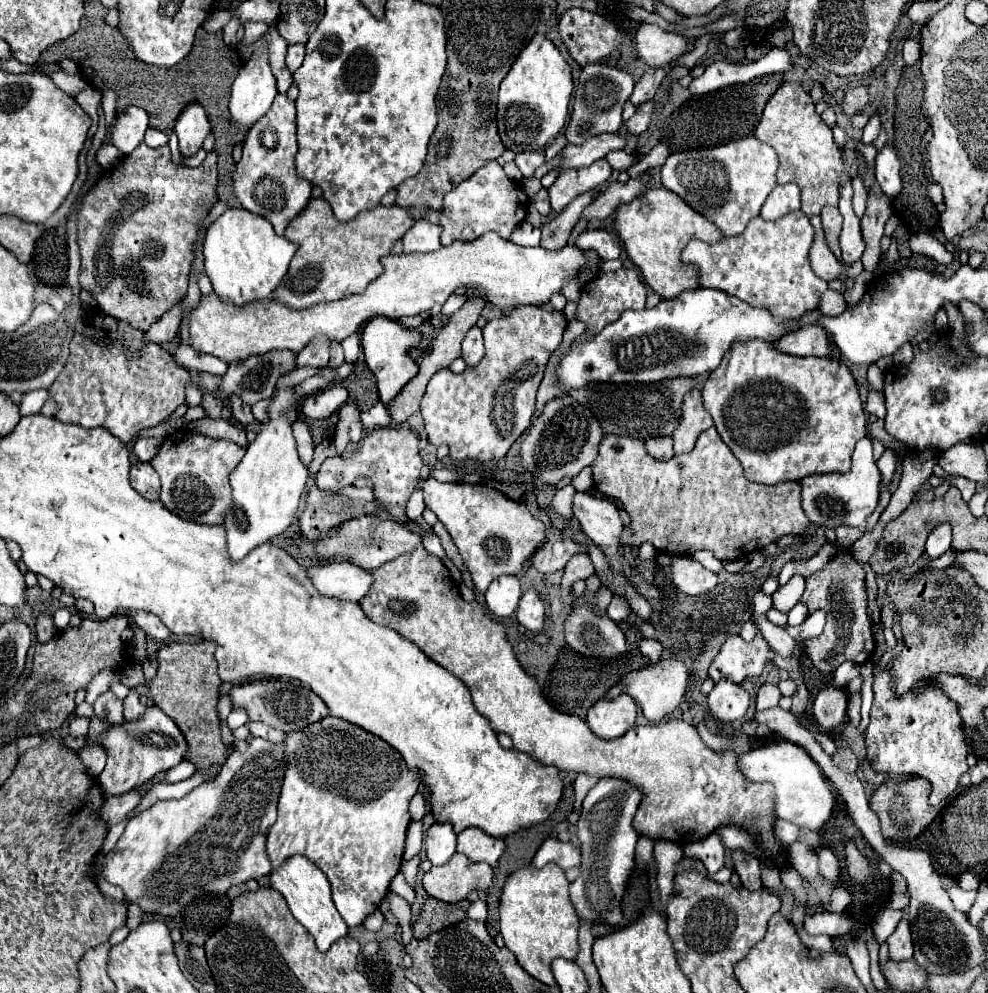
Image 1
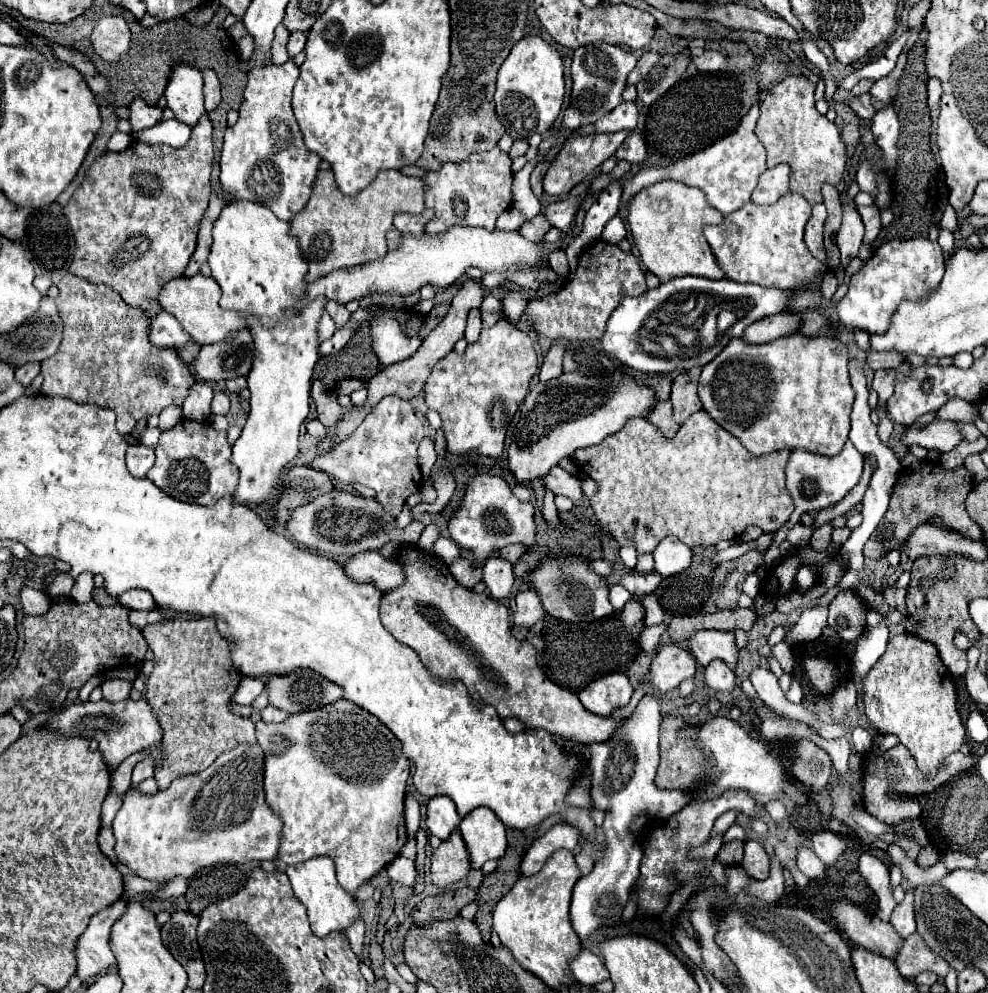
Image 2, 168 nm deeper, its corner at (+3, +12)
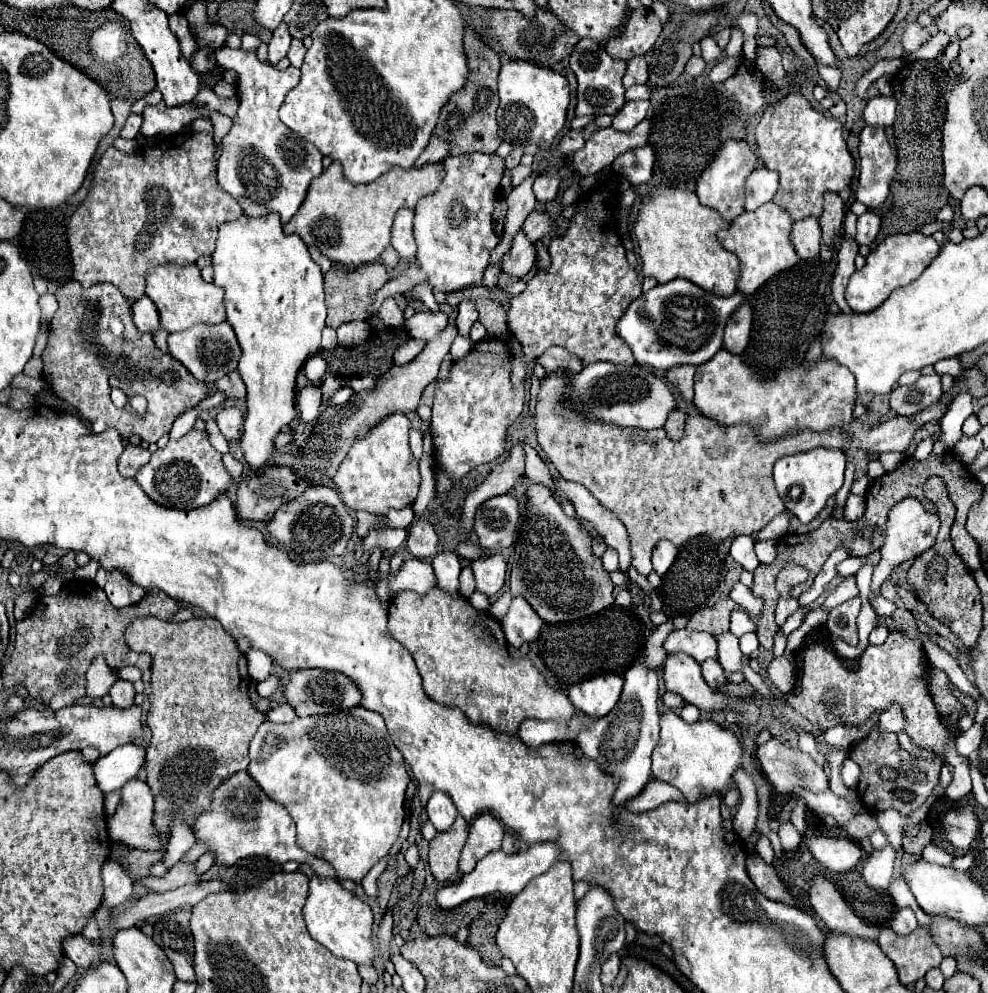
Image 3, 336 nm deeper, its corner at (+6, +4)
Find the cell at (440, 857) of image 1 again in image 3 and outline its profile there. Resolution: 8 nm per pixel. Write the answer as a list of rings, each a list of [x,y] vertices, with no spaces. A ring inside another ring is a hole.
[[[437,791],[437,793],[433,793],[433,795],[429,797],[427,815],[429,815],[429,821],[433,823],[433,827],[435,827],[439,833],[443,833],[443,831],[447,831],[447,829],[453,825],[453,821],[457,819],[459,813],[457,813],[453,801],[451,801],[447,795],[441,793],[441,791]]]

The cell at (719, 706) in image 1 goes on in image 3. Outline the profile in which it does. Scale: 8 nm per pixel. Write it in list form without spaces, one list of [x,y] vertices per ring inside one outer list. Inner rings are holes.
[[[709,659],[709,661],[705,661],[703,665],[701,665],[701,669],[703,669],[703,679],[707,681],[707,685],[711,687],[711,689],[721,689],[721,687],[725,687],[729,681],[727,681],[727,677],[725,677],[725,673],[723,673],[723,669],[719,667],[719,663],[715,661],[715,659]]]

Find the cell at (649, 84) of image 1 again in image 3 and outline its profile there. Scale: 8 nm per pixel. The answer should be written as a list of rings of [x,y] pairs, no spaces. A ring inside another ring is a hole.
[[[633,57],[627,63],[627,73],[623,77],[623,87],[629,89],[633,85],[643,85],[647,83],[647,63],[643,57]]]

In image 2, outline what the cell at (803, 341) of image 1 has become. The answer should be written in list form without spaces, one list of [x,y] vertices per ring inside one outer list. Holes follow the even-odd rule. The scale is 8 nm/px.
[[[768,315],[768,319],[758,319],[756,323],[752,323],[752,327],[748,327],[748,331],[744,331],[742,339],[746,343],[770,343],[774,339],[786,337],[796,333],[800,327],[800,319],[794,315]]]

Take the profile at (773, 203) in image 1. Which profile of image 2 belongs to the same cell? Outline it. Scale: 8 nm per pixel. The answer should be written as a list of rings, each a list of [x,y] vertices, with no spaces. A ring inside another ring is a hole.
[[[776,165],[772,169],[766,169],[760,175],[758,187],[752,193],[752,201],[756,205],[770,205],[776,203],[778,197],[782,197],[784,193],[788,193],[788,175],[790,175],[790,167],[788,165]]]

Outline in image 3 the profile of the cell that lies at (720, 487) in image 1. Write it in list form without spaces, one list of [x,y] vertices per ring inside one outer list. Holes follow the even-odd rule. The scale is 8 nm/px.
[[[551,373],[541,381],[539,399],[537,399],[537,443],[541,451],[549,457],[555,469],[563,479],[585,485],[593,497],[607,509],[611,509],[621,523],[627,527],[629,543],[631,543],[631,565],[641,573],[649,575],[651,569],[651,551],[659,539],[669,539],[673,545],[683,547],[693,537],[705,537],[713,543],[721,543],[725,539],[733,539],[737,535],[751,535],[763,529],[773,517],[785,511],[781,497],[775,491],[773,483],[773,465],[777,459],[805,453],[815,447],[833,447],[843,451],[865,449],[873,453],[897,451],[903,453],[909,445],[915,443],[915,433],[921,427],[909,417],[893,417],[883,421],[877,427],[865,427],[859,419],[853,419],[845,433],[829,431],[829,433],[811,433],[803,431],[801,435],[791,435],[789,439],[779,439],[777,443],[761,445],[753,441],[751,427],[721,427],[713,423],[705,415],[689,415],[685,433],[679,441],[671,441],[663,429],[653,431],[621,431],[617,427],[605,427],[601,423],[583,425],[577,415],[571,415],[563,407],[557,407],[557,391],[561,391],[561,383],[569,379],[565,373]]]

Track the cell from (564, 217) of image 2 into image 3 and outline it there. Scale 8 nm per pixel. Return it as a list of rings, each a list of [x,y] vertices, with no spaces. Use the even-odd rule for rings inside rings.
[[[535,211],[533,215],[529,215],[529,219],[525,219],[523,229],[529,235],[529,239],[535,243],[553,231],[553,221],[551,221],[549,213]]]

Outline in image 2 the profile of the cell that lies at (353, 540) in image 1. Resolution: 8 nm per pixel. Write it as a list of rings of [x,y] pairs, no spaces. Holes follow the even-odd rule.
[[[332,489],[328,495],[320,495],[304,507],[296,507],[286,523],[286,529],[300,545],[314,551],[320,549],[330,555],[356,555],[362,551],[378,551],[390,541],[418,543],[424,525],[420,521],[412,521],[408,527],[396,529],[394,517],[382,511],[382,505],[376,499],[364,499],[360,495]]]

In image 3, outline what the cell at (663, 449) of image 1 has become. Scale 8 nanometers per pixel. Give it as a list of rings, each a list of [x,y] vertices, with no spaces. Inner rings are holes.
[[[671,411],[669,413],[669,417],[667,417],[667,423],[665,423],[665,431],[667,431],[667,435],[673,439],[673,441],[677,441],[681,435],[683,435],[683,427],[685,427],[685,419],[687,419],[687,415],[683,413],[683,411]]]

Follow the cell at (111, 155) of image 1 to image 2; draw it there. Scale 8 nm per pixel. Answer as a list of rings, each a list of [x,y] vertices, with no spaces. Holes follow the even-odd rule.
[[[116,131],[116,133],[112,135],[110,143],[108,143],[108,149],[110,149],[110,151],[122,151],[124,147],[128,147],[128,145],[130,145],[130,141],[132,141],[132,135]]]

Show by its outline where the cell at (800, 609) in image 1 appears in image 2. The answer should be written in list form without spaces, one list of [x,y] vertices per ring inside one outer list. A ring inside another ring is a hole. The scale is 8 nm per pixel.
[[[802,567],[796,575],[796,591],[804,591],[816,583],[816,573],[812,567]]]

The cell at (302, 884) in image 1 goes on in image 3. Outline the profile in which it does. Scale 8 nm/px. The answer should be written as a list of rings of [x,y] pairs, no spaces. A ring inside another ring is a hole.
[[[313,875],[309,879],[309,895],[303,905],[303,919],[305,919],[309,935],[317,943],[327,947],[333,955],[355,961],[357,965],[373,963],[377,945],[375,945],[375,941],[371,941],[373,939],[371,907],[365,901],[361,901],[357,895],[343,889],[343,885],[337,879],[329,879],[329,877],[323,879],[317,875]]]

